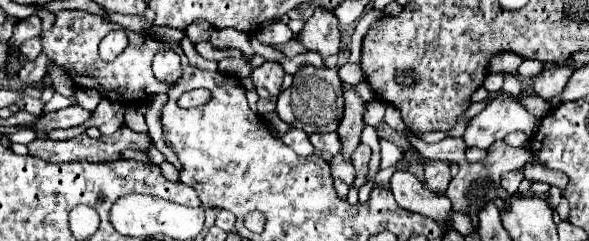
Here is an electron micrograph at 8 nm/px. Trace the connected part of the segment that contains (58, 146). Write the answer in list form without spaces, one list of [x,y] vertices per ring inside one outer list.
[[[126,126],[118,128],[112,136],[100,136],[98,140],[92,140],[86,134],[80,134],[70,140],[38,138],[32,144],[28,144],[32,156],[38,156],[50,162],[74,162],[74,160],[106,162],[106,160],[122,158],[120,152],[126,148],[142,150],[148,146],[152,146],[148,134],[132,132]]]

